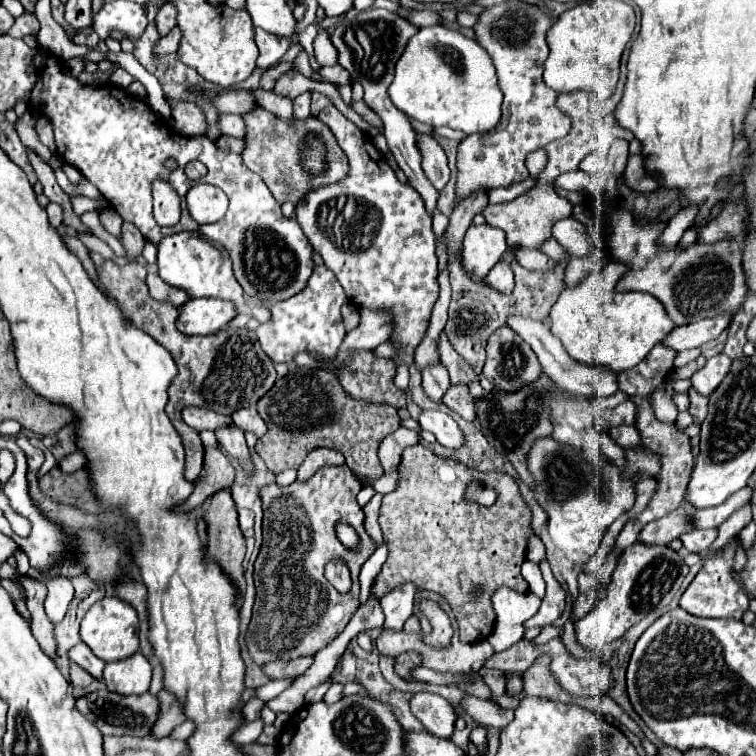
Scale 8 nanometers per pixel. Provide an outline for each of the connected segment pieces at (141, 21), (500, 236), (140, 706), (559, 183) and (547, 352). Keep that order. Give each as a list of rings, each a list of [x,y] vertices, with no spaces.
[[[112,1],[106,3],[94,17],[92,29],[100,35],[100,39],[108,39],[112,31],[124,33],[128,39],[138,41],[146,31],[148,19],[142,11],[142,5],[130,1]]]
[[[470,225],[464,237],[462,265],[476,279],[484,279],[486,273],[502,259],[506,251],[506,237],[502,229],[490,225]]]
[[[98,689],[90,695],[76,699],[76,709],[92,721],[104,735],[134,735],[148,737],[158,715],[158,699],[150,693],[144,695],[118,695],[108,689]]]
[[[572,171],[572,173],[564,173],[560,175],[552,187],[554,189],[564,189],[564,191],[580,191],[580,189],[586,189],[588,187],[588,181],[590,177],[584,173],[584,171]]]
[[[508,317],[508,327],[512,327],[520,337],[524,337],[524,341],[538,355],[544,373],[548,373],[548,377],[552,377],[552,381],[556,381],[556,385],[560,385],[568,393],[572,393],[572,395],[580,393],[580,397],[592,397],[592,395],[594,397],[608,397],[608,395],[618,391],[616,373],[612,373],[612,371],[608,371],[604,367],[588,367],[588,365],[572,361],[566,355],[562,343],[552,335],[552,331],[550,331],[550,327],[546,323],[524,319],[524,317]]]

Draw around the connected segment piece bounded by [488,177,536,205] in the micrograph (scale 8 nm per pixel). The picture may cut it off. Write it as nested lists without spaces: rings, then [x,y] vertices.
[[[530,177],[528,181],[522,181],[522,183],[514,183],[514,185],[510,185],[510,187],[498,187],[498,189],[492,189],[492,191],[488,191],[488,203],[504,203],[504,201],[512,201],[512,199],[516,199],[518,195],[522,195],[522,193],[526,193],[528,189],[532,189],[532,185],[534,185],[536,181]]]

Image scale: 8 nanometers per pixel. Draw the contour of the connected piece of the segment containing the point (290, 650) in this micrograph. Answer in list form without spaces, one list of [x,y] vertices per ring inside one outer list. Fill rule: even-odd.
[[[338,465],[338,467],[322,467],[308,481],[296,481],[288,487],[280,487],[272,483],[260,491],[262,507],[264,507],[264,523],[262,523],[264,543],[254,563],[256,603],[254,603],[250,629],[246,635],[250,655],[258,665],[276,659],[290,661],[304,655],[316,655],[316,651],[320,651],[324,645],[328,645],[334,637],[338,637],[344,631],[350,617],[358,609],[360,567],[376,549],[372,539],[364,531],[364,511],[356,501],[360,489],[362,485],[358,483],[356,475],[346,465]],[[336,521],[344,521],[346,525],[352,525],[352,529],[356,529],[360,537],[360,549],[356,549],[356,553],[348,553],[348,549],[344,549],[344,545],[336,541]],[[336,557],[342,557],[352,571],[352,589],[344,595],[338,593],[332,587],[332,583],[324,577],[324,565]]]

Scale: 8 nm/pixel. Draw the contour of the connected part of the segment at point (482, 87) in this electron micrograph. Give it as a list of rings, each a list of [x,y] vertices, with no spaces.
[[[436,25],[422,27],[406,45],[396,75],[388,87],[392,103],[410,119],[430,127],[452,127],[458,131],[486,133],[500,121],[502,93],[496,85],[496,71],[488,53],[460,31]]]

